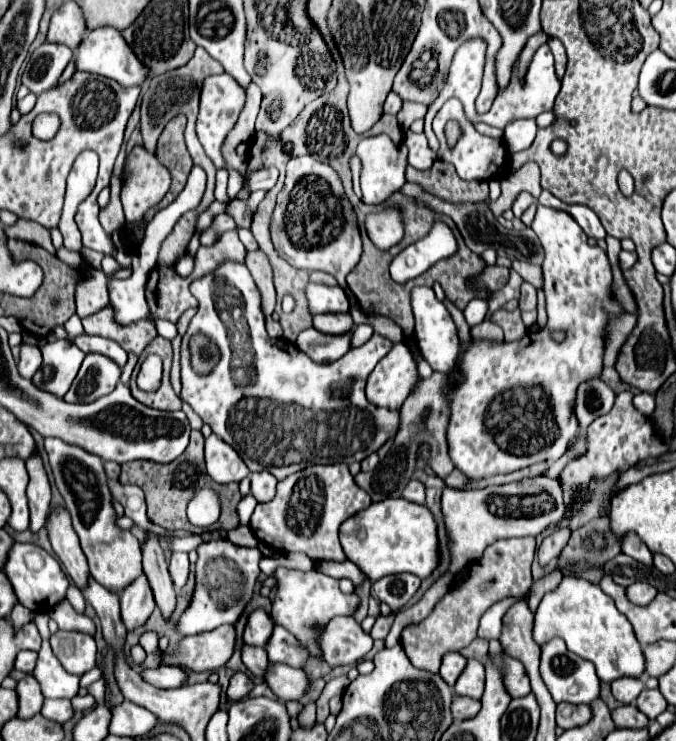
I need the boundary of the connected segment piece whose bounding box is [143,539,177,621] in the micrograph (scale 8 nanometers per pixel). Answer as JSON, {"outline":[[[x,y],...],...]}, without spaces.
{"outline":[[[147,539],[143,547],[143,573],[149,579],[155,605],[159,607],[163,619],[169,621],[171,613],[175,611],[177,601],[175,601],[173,581],[171,581],[171,575],[169,575],[169,569],[167,569],[167,563],[163,559],[157,539]]]}

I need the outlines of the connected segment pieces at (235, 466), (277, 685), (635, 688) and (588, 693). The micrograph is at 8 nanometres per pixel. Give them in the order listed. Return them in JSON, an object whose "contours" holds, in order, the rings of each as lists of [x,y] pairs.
{"contours":[[[[213,433],[205,439],[205,467],[215,483],[239,483],[249,475],[247,465],[239,459],[233,447]]],[[[269,663],[265,683],[281,701],[297,701],[309,687],[309,681],[301,669],[281,663]]],[[[621,677],[611,683],[611,693],[619,703],[633,703],[641,691],[643,691],[641,679]]],[[[551,639],[541,645],[541,679],[547,685],[551,697],[555,703],[569,701],[569,703],[591,703],[599,697],[599,679],[595,673],[593,663],[581,659],[579,655],[573,655],[561,639]]]]}

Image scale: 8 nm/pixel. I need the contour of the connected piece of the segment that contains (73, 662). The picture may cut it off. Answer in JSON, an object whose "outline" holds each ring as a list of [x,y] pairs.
{"outline":[[[57,631],[51,635],[51,649],[59,663],[73,675],[83,675],[97,665],[95,639],[79,631]]]}

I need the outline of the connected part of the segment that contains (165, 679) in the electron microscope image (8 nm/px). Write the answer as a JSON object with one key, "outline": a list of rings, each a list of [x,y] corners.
{"outline":[[[159,665],[157,669],[141,669],[141,679],[157,689],[173,689],[185,681],[185,673],[177,667]]]}

